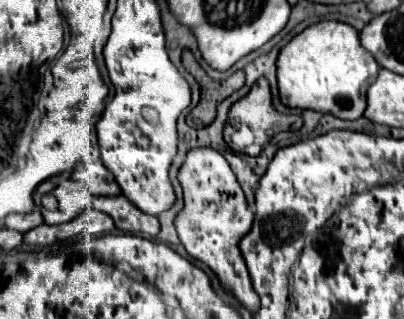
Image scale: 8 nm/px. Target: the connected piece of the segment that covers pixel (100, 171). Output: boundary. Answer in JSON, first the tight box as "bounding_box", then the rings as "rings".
{"bounding_box":[80,160,120,196],"rings":[[[100,160],[90,162],[88,166],[80,166],[80,170],[82,170],[80,180],[86,182],[88,190],[94,196],[118,196],[120,194],[120,186],[116,184],[114,176],[104,168]]]}

